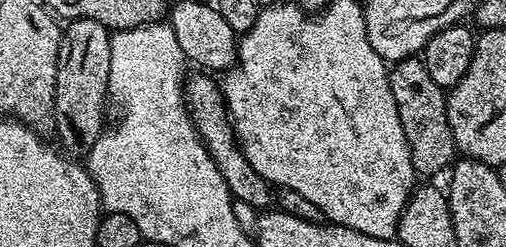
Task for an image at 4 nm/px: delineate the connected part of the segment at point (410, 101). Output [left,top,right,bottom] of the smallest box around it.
[390,59,457,178]

